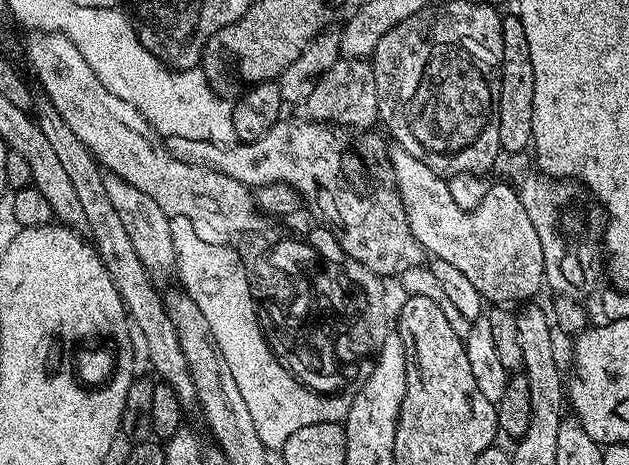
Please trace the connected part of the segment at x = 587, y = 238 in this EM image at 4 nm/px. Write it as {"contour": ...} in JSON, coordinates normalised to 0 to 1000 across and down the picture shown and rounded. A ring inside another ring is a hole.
{"contour":[[[859,366],[849,372],[830,383],[822,415],[863,529],[866,611],[879,617],[887,639],[924,641],[948,615],[949,591],[959,585],[965,458],[928,396],[909,383],[868,378]]]}

